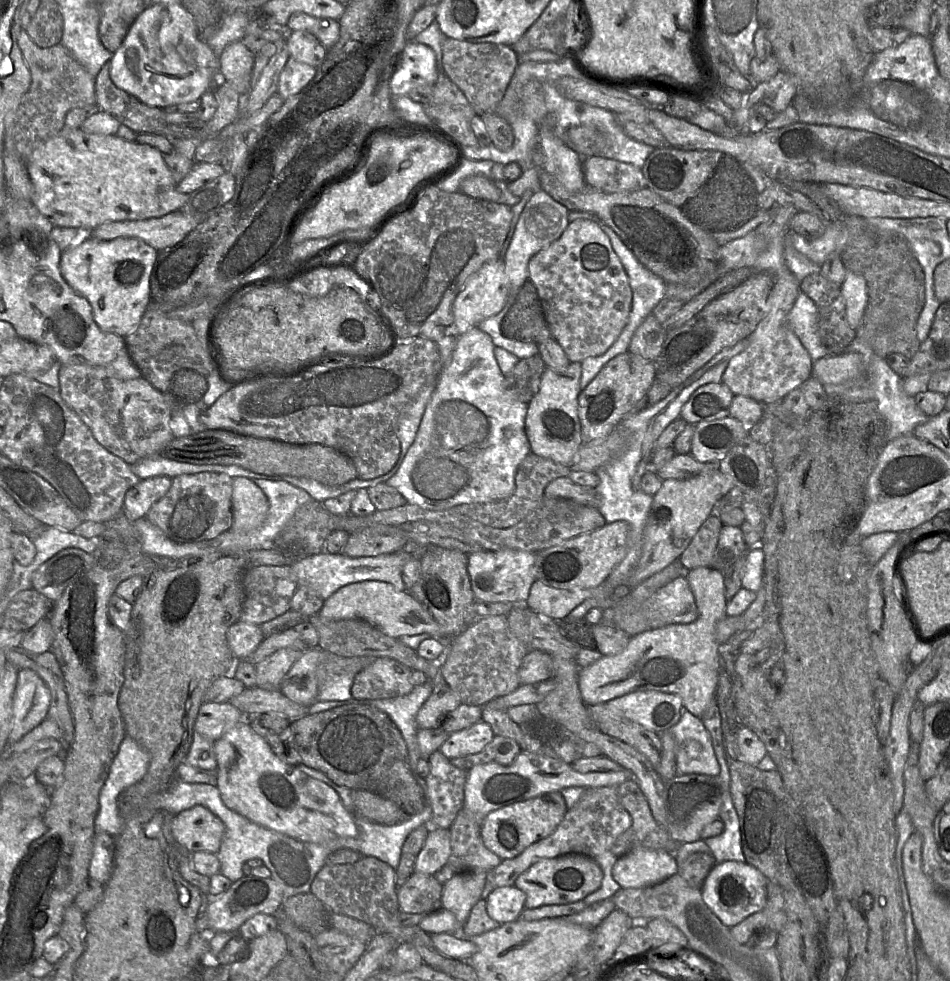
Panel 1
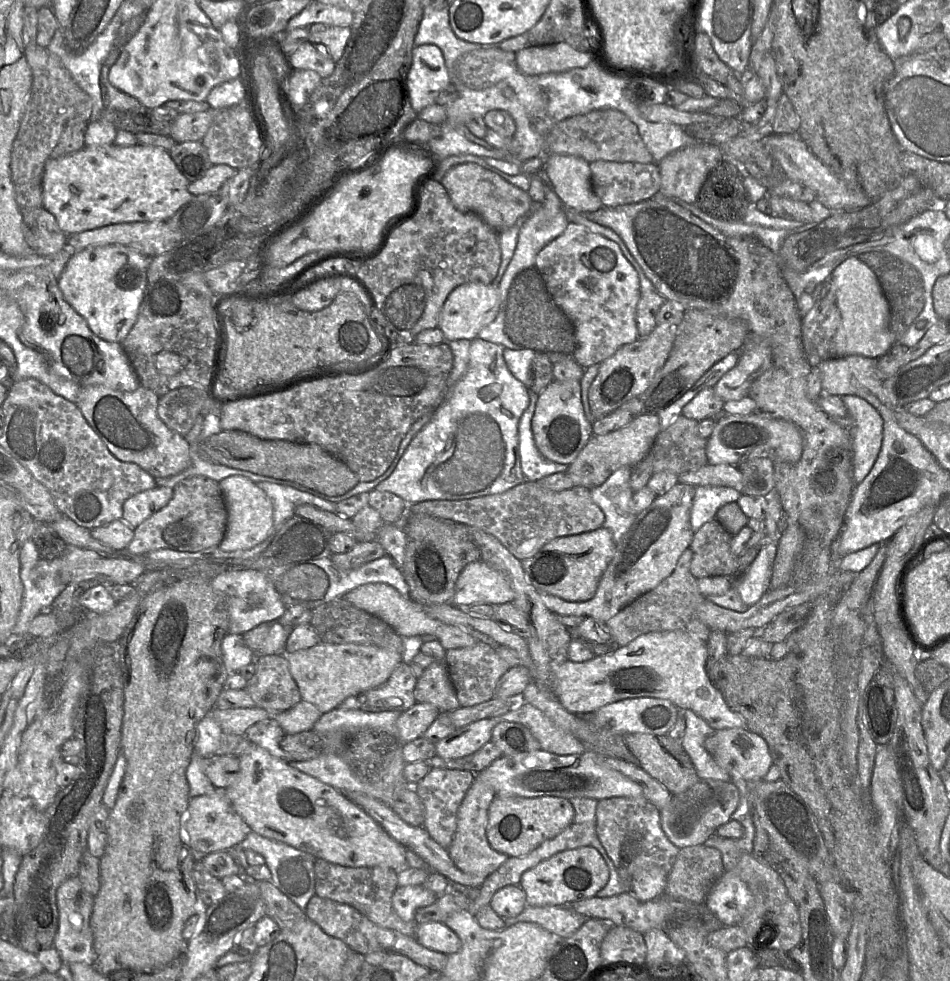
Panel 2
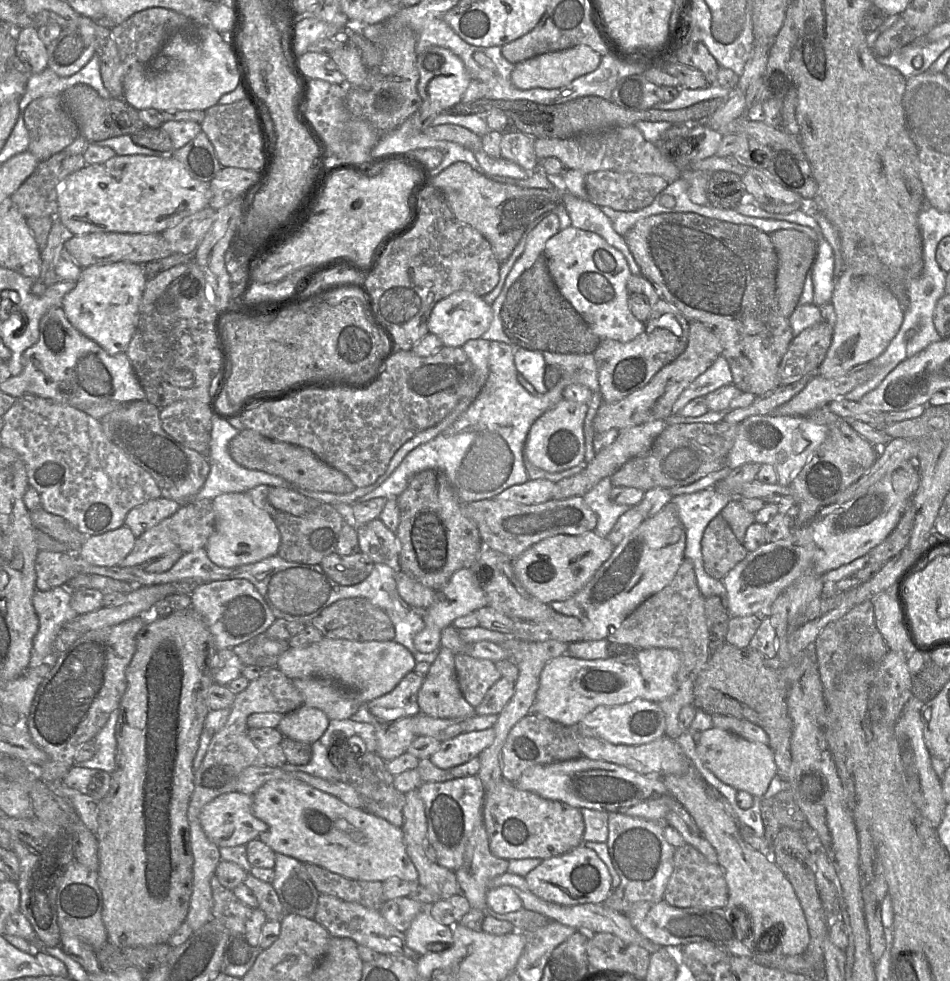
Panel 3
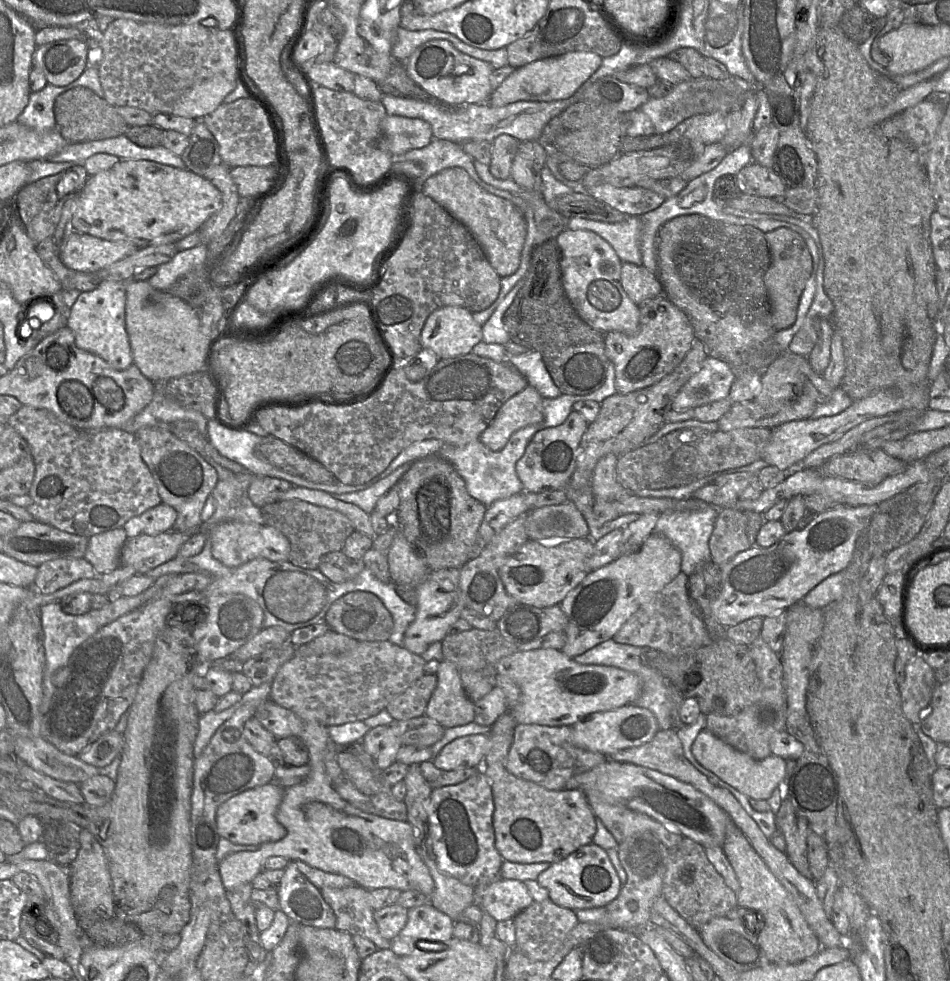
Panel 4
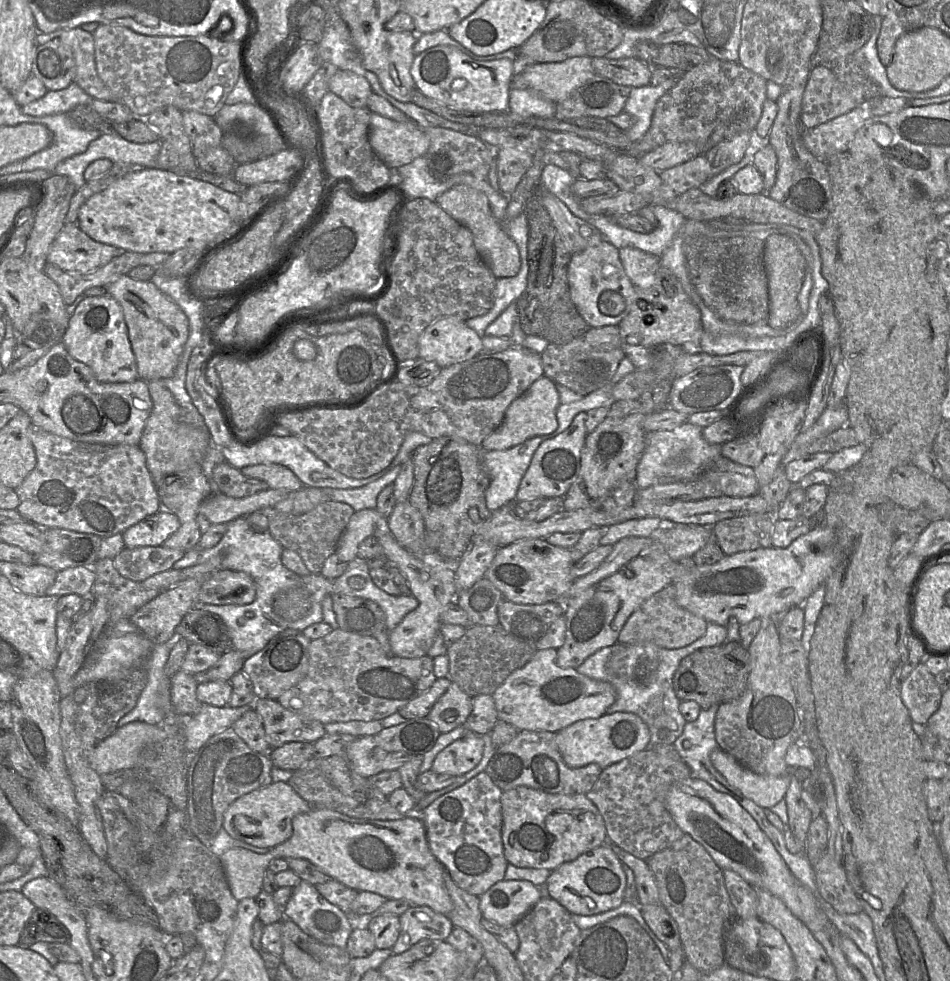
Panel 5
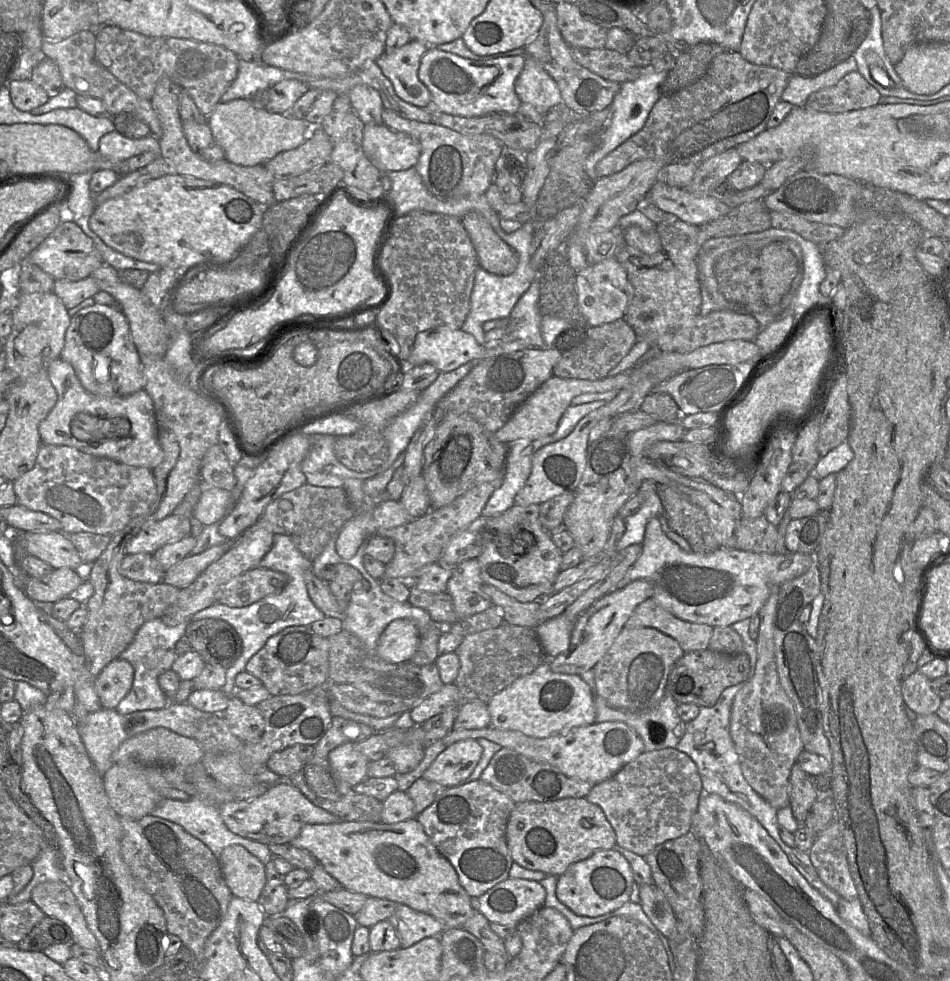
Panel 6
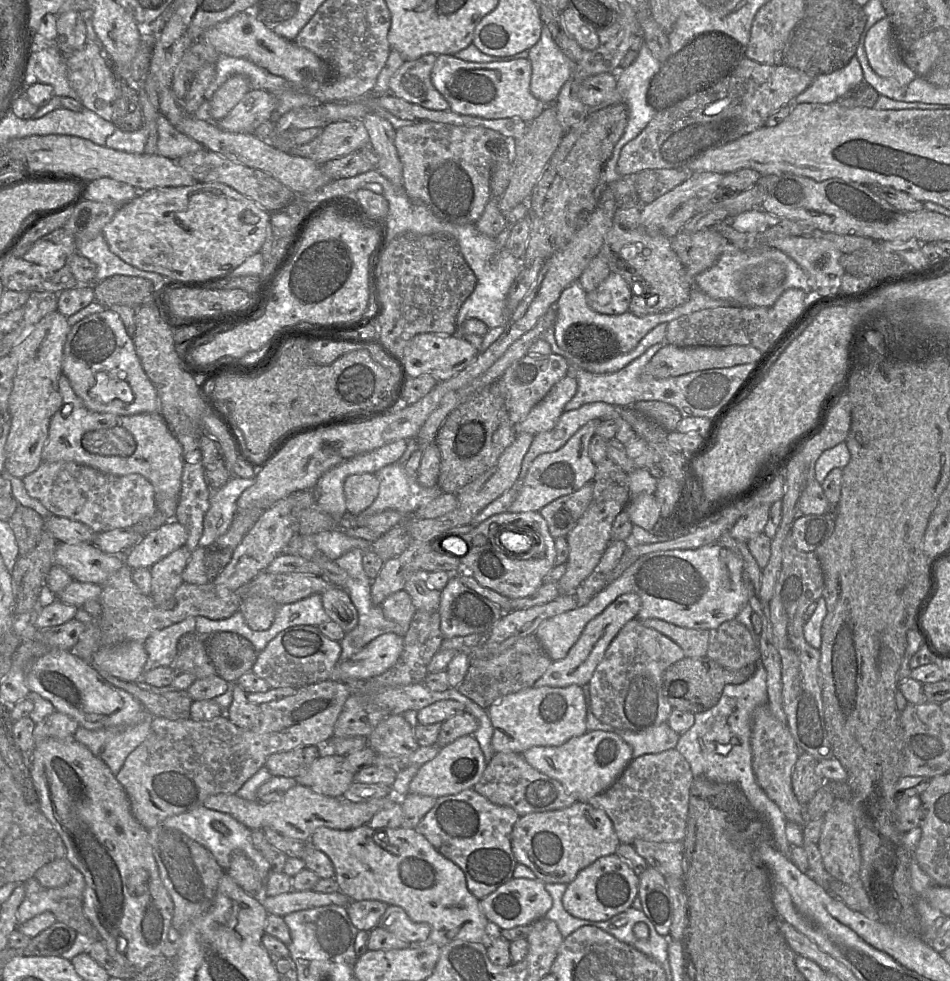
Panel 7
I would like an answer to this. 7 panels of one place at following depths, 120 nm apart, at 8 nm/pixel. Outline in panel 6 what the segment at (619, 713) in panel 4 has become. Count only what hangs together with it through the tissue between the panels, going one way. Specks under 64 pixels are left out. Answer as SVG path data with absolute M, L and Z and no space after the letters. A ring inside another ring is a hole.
M619 721L574 727L565 733L547 738L535 738L519 731L503 730L492 726L482 729L460 729L450 731L441 741L449 747L459 741L479 738L485 738L503 748L512 749L531 760L548 763L570 778L592 784L609 779L644 752L644 744L638 734L627 724Z

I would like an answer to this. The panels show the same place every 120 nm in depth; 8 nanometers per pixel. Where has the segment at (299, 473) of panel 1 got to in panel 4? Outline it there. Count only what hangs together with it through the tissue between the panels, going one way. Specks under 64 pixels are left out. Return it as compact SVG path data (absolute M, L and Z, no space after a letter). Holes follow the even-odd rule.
M266 435L255 447L255 455L285 472L316 483L335 483L336 477L320 462L284 441Z

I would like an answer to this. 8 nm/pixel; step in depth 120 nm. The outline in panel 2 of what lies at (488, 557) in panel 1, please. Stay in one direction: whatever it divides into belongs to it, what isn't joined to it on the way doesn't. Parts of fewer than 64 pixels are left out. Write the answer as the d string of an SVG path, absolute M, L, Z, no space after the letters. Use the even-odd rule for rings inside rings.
M480 559L468 564L460 573L451 603L458 607L497 605L512 603L514 598L506 576Z

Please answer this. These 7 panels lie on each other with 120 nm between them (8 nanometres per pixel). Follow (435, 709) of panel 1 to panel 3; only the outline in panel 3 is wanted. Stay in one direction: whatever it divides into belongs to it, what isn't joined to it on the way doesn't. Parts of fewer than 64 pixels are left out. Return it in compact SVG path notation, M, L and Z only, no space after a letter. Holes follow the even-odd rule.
M403 717L392 722L378 722L376 725L377 751L384 761L389 762L407 752L417 737L413 732L413 717Z

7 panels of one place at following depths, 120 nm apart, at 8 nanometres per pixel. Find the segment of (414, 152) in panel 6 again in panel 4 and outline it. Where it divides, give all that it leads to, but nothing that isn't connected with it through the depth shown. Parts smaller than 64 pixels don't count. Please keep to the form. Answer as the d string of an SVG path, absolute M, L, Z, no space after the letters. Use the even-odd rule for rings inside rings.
M387 115L382 133L393 156L428 146L433 140L431 125L425 120Z

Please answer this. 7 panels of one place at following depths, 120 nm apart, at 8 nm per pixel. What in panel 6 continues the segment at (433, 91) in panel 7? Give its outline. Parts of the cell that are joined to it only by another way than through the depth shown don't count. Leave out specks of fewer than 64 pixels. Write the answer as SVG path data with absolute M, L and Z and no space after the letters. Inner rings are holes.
M412 39L403 47L392 53L384 53L375 61L400 99L425 109L432 107L432 97L429 89L420 81L418 70L427 51L426 44Z

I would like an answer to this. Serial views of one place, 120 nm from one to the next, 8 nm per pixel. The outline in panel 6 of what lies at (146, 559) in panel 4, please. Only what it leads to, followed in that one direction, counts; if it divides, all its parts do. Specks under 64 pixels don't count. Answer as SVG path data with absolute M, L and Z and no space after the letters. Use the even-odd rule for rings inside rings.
M154 553L126 554L120 562L119 571L127 578L151 584L160 583L165 575Z

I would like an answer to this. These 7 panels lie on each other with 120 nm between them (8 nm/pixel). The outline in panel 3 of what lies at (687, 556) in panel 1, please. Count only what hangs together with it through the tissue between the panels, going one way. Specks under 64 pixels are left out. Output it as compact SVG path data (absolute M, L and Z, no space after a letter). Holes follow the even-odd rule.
M721 515L713 518L705 528L701 552L705 571L717 580L722 580L749 553Z

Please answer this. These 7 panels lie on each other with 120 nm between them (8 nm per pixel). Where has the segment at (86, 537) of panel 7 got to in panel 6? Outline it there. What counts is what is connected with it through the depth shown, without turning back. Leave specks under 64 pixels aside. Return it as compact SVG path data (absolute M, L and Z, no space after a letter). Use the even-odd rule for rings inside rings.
M20 505L1 507L1 510L9 528L15 532L62 531L60 521L46 513L33 511Z

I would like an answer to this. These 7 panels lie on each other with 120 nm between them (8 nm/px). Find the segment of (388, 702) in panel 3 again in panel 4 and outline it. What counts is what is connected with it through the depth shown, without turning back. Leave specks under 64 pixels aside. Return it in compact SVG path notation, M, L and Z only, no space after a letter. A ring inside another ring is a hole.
M425 674L403 693L393 698L385 710L395 721L404 721L425 715L427 704L437 686L437 676Z

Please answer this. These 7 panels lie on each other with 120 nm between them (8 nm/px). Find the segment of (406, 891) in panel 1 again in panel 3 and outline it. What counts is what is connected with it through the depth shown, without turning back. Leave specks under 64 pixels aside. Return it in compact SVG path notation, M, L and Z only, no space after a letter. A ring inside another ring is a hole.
M406 896L385 901L379 913L390 925L405 933L413 919L426 908L427 906Z

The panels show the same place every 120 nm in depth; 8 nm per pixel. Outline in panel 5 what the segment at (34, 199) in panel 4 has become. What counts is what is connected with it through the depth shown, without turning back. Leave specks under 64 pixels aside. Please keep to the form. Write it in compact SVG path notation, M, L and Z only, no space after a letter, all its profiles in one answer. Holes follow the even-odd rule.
M54 174L42 182L45 199L36 212L25 251L21 256L40 271L44 270L49 248L65 224L70 200L77 190L66 176Z

